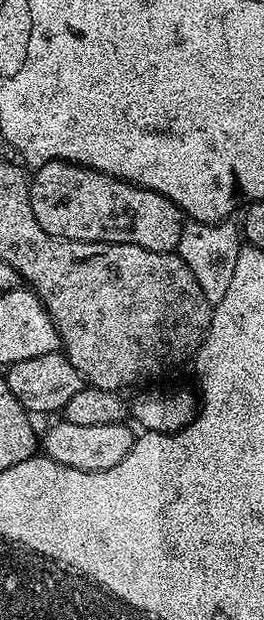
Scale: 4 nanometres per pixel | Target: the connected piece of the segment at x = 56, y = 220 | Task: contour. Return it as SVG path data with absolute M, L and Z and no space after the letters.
M51 160L48 164L38 165L34 172L30 181L33 218L37 218L45 234L81 242L132 244L158 252L176 251L185 217L183 211L172 200L165 198L159 192L152 192L150 188L139 188L128 180L118 180L115 176L97 171L96 168L86 168L83 164L70 164L68 160Z

